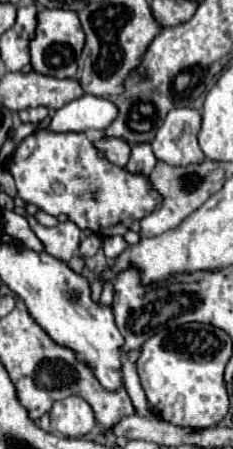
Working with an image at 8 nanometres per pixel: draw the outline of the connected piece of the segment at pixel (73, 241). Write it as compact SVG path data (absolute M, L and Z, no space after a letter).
M26 216L26 218L30 222L30 226L32 226L32 230L36 232L36 236L46 246L48 254L52 254L52 256L68 262L78 252L82 230L76 228L76 224L72 224L70 220L60 222L54 228L46 228L46 226L40 226L34 216Z

